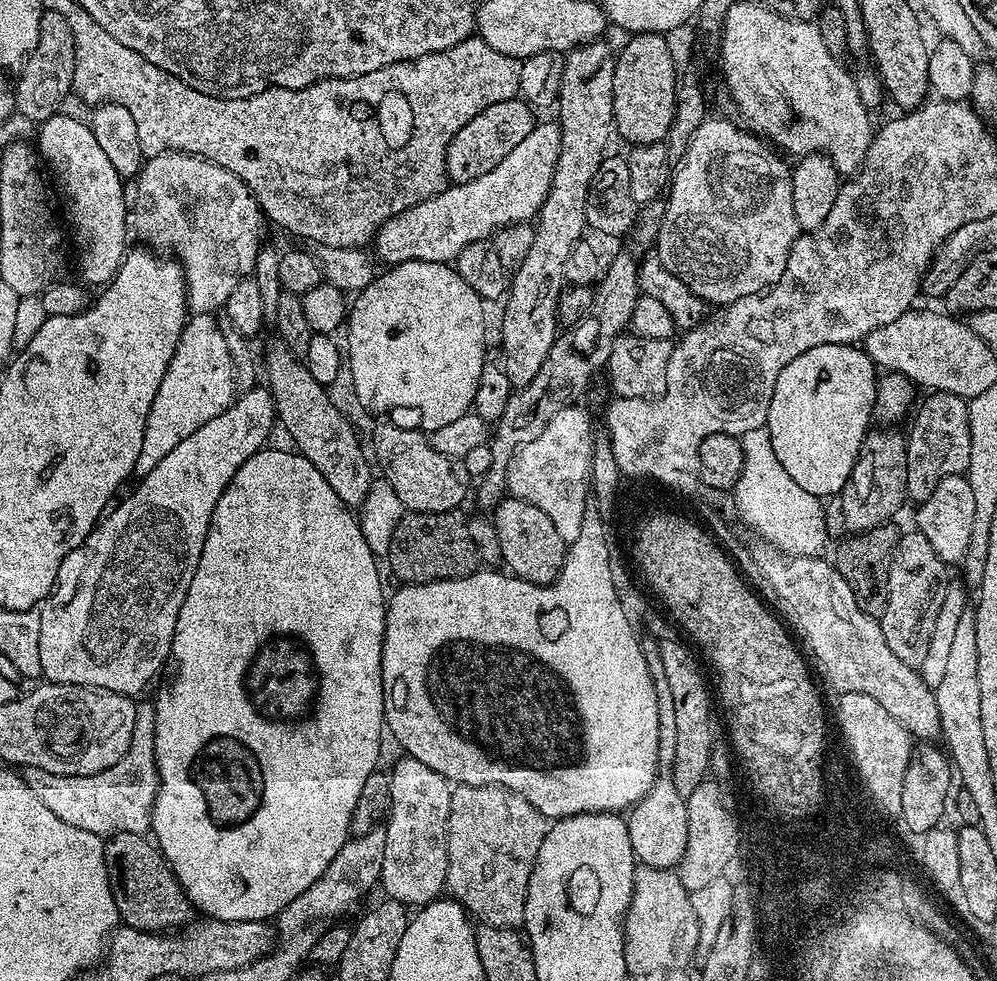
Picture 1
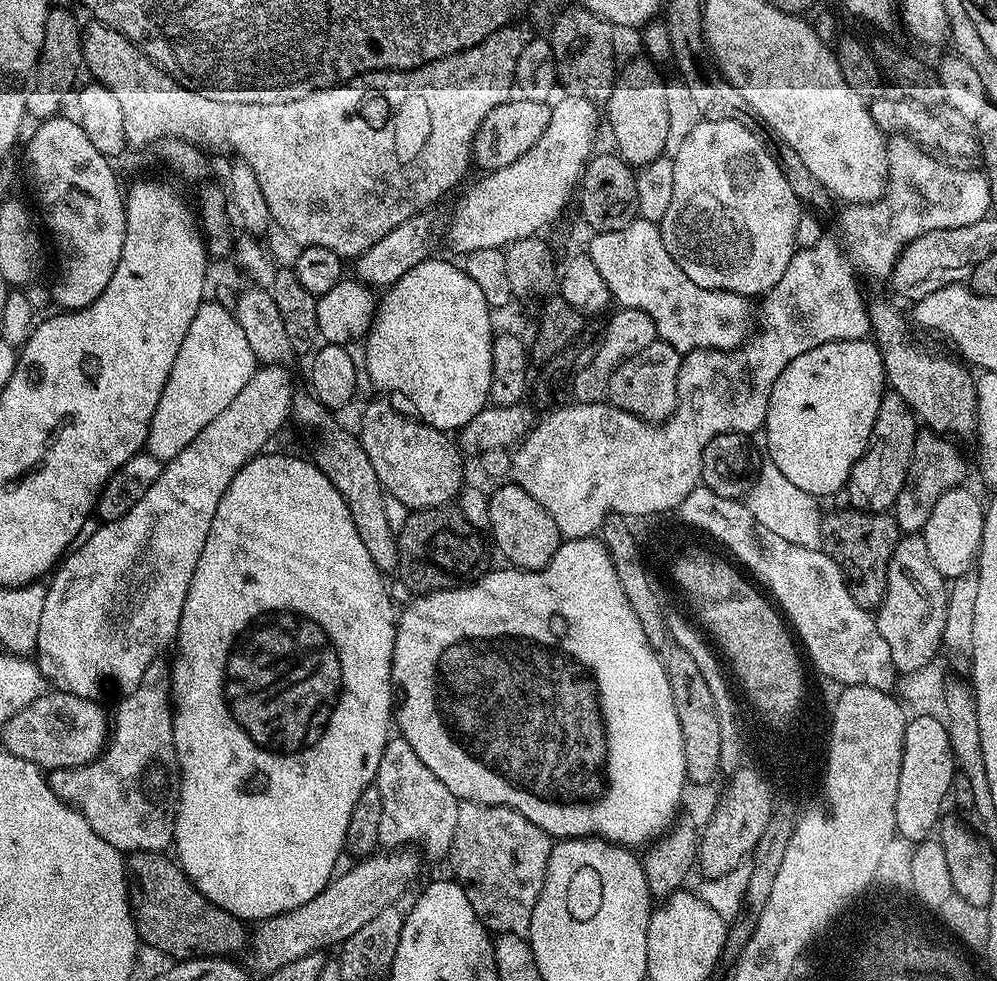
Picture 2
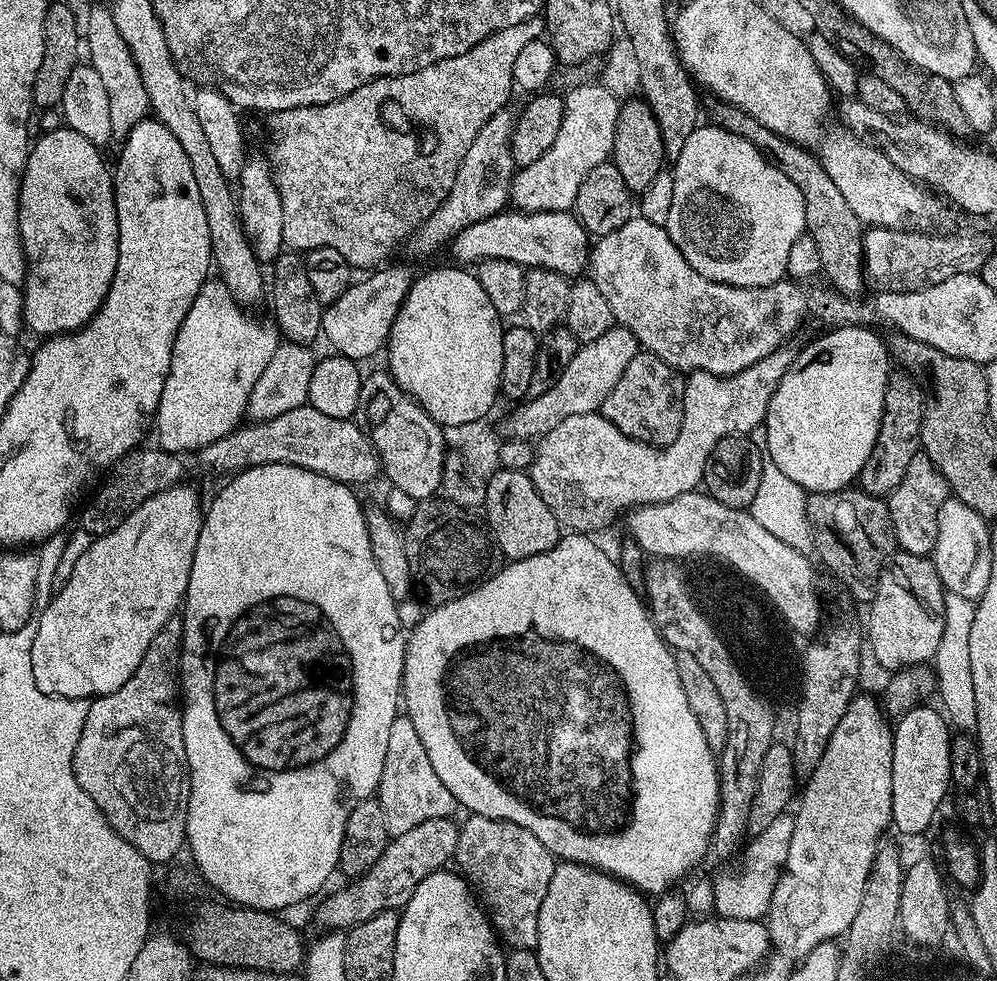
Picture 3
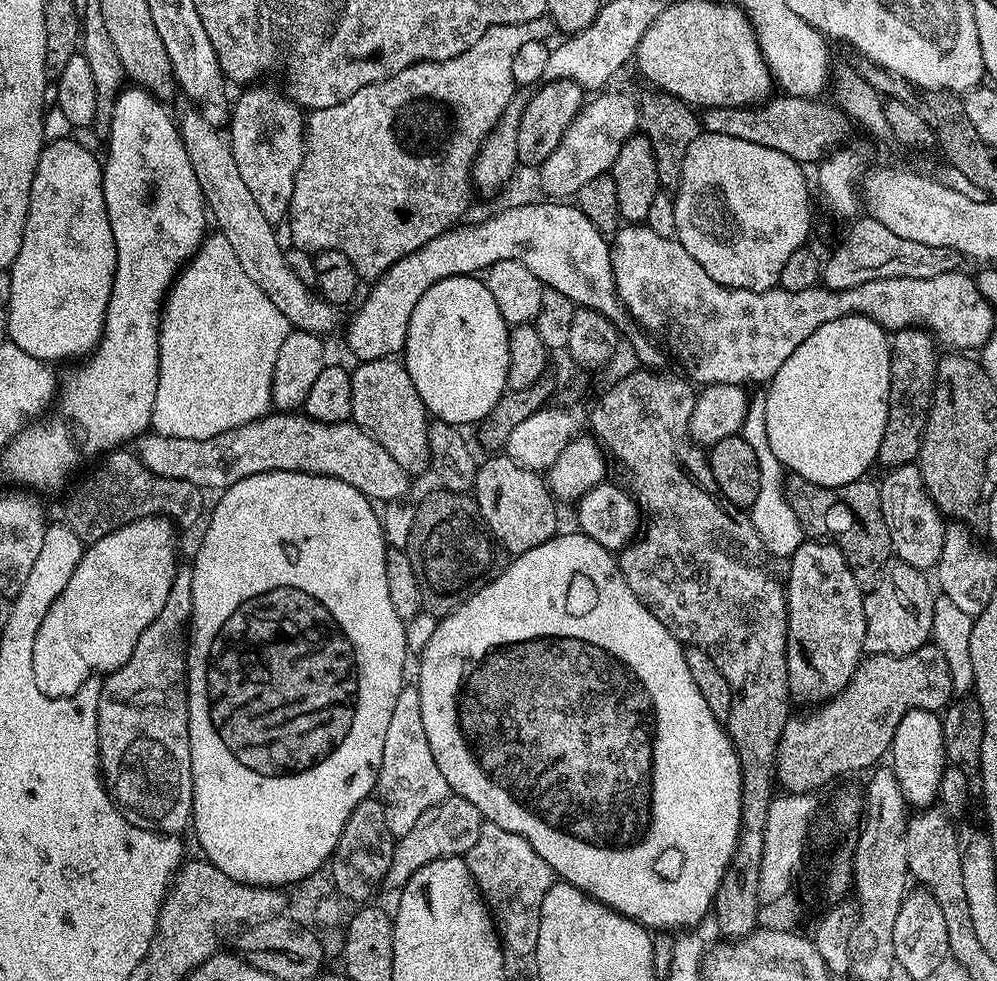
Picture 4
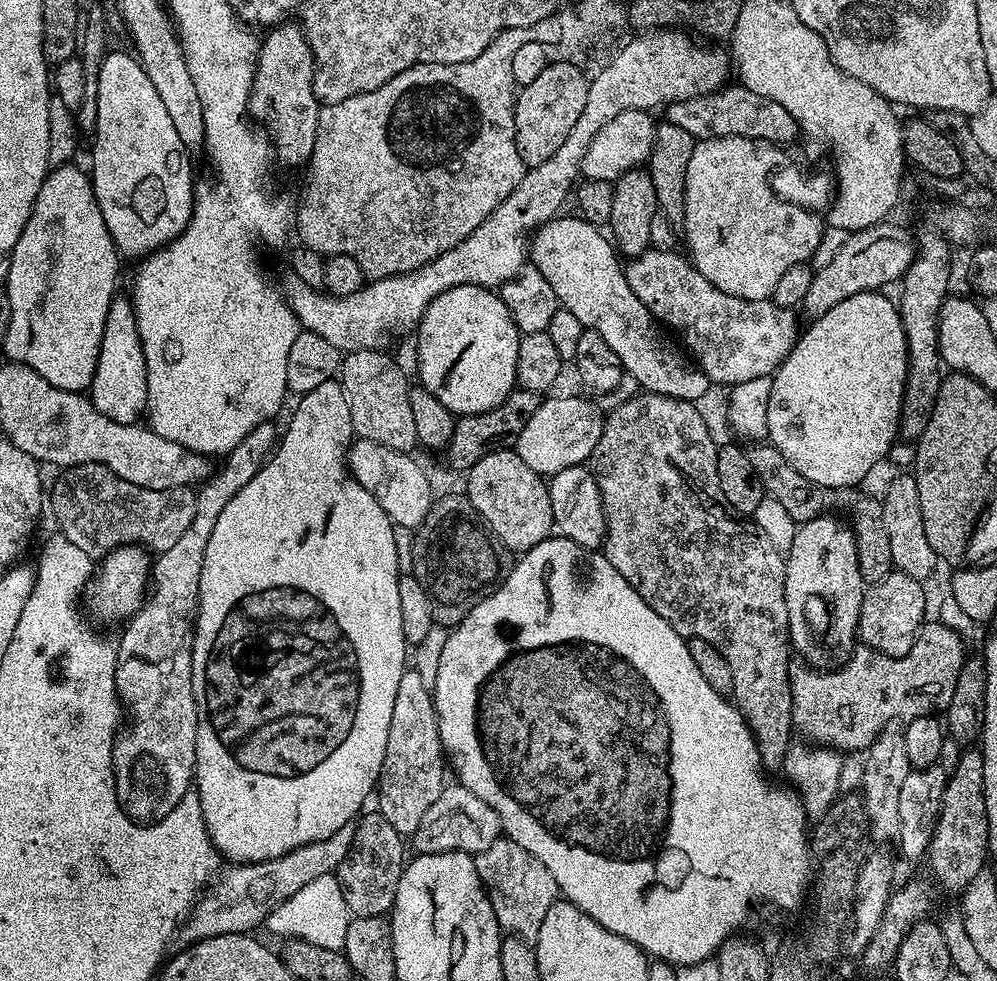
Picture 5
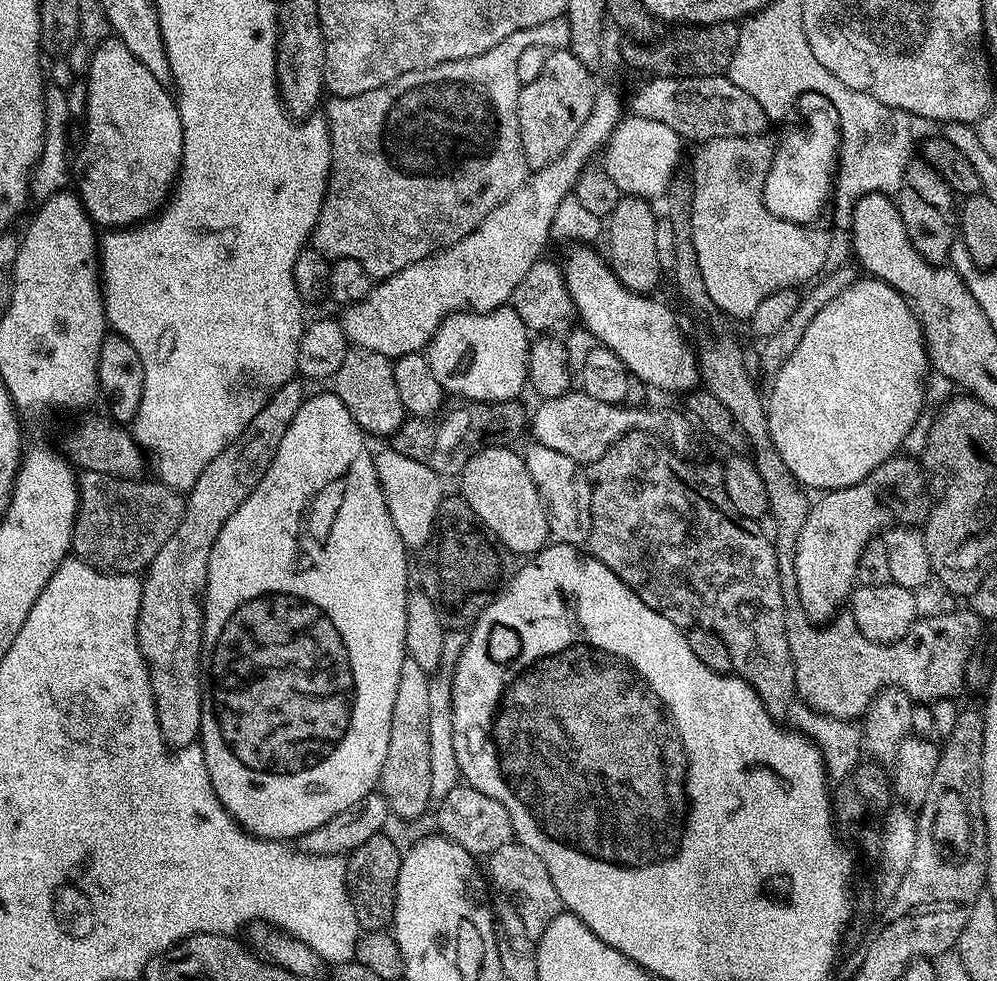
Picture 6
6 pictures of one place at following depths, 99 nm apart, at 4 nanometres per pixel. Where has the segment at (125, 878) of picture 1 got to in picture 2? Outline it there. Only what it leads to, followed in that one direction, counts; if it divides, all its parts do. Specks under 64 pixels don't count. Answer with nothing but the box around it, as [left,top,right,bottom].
[126,852,250,961]

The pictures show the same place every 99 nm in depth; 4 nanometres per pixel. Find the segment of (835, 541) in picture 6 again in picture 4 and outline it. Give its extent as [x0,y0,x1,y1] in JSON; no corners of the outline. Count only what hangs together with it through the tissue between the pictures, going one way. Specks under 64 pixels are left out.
[786,538,866,706]

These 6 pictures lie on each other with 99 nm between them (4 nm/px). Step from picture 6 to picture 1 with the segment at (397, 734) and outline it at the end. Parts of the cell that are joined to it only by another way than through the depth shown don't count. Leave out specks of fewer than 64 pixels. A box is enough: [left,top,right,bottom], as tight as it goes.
[380,756,454,906]

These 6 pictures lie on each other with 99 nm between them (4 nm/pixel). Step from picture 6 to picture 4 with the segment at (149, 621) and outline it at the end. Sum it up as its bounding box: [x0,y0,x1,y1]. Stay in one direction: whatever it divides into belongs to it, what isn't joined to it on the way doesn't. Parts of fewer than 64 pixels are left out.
[98,566,192,836]

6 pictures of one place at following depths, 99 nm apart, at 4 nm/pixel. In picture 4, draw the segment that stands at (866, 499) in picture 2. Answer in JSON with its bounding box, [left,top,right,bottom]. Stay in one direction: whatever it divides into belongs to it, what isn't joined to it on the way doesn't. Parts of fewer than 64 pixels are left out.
[876,328,938,470]

